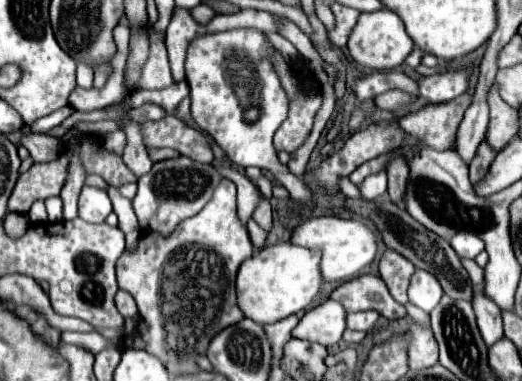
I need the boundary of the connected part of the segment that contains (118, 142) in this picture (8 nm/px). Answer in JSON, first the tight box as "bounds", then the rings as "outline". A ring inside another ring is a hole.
{"bounds":[102,131,126,157],"outline":[[[122,131],[108,133],[108,135],[104,135],[102,145],[104,145],[108,151],[112,151],[112,153],[116,153],[116,155],[122,157],[122,155],[124,155],[124,147],[126,147],[126,135],[124,135]]]}

